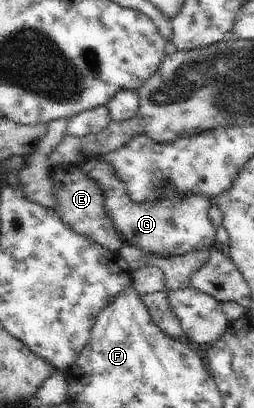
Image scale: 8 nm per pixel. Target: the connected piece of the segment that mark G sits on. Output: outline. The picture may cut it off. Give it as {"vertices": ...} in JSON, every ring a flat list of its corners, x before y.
{"vertices":[[88,159,83,161,79,168,103,189,103,206,114,228,119,232,122,244,131,244,144,253,163,259,202,249,210,249,211,252,217,230,209,215,212,204,206,195,194,193,181,197,174,191,160,199,159,203,136,202,129,198,125,182,115,175,115,170,108,163]]}

